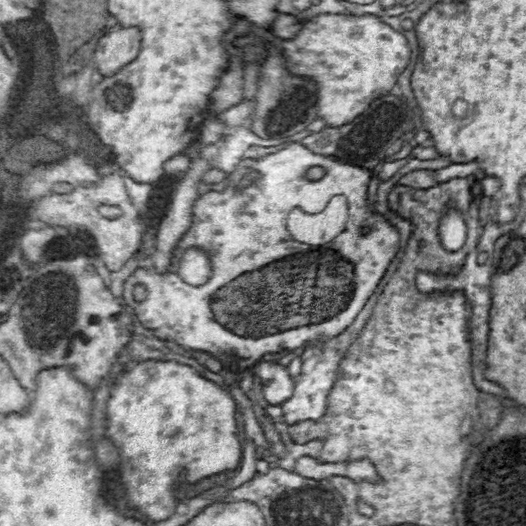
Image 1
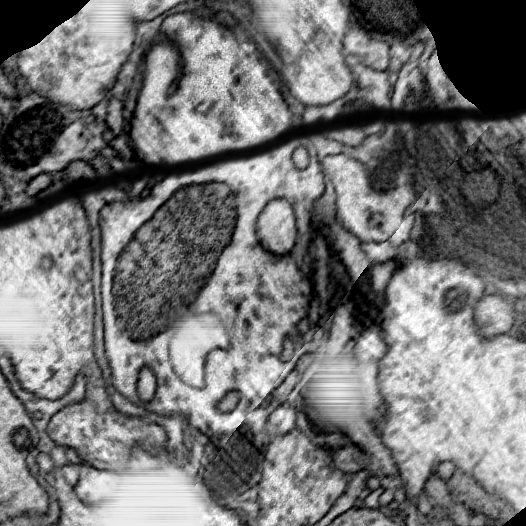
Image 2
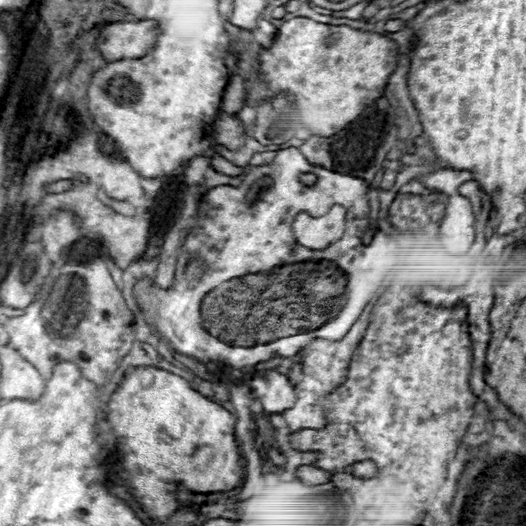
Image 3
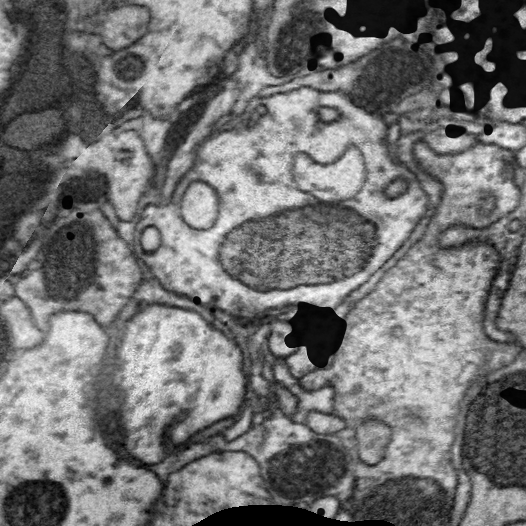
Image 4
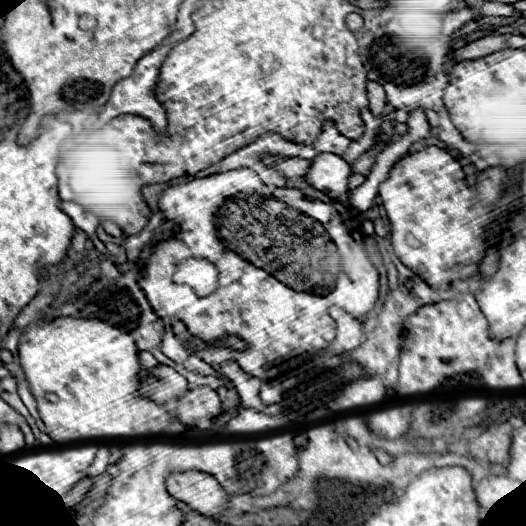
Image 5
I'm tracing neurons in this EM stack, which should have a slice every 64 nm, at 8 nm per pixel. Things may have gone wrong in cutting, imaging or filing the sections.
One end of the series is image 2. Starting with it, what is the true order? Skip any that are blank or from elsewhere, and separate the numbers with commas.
2, 4, 1, 3, 5

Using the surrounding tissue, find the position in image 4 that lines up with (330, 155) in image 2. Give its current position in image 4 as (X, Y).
(126, 223)

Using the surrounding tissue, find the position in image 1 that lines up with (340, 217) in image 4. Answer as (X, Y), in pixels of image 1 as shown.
(327, 258)

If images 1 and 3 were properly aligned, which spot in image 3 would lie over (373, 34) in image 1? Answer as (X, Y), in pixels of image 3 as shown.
(352, 40)

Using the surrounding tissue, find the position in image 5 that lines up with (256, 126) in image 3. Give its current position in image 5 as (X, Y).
(174, 395)

